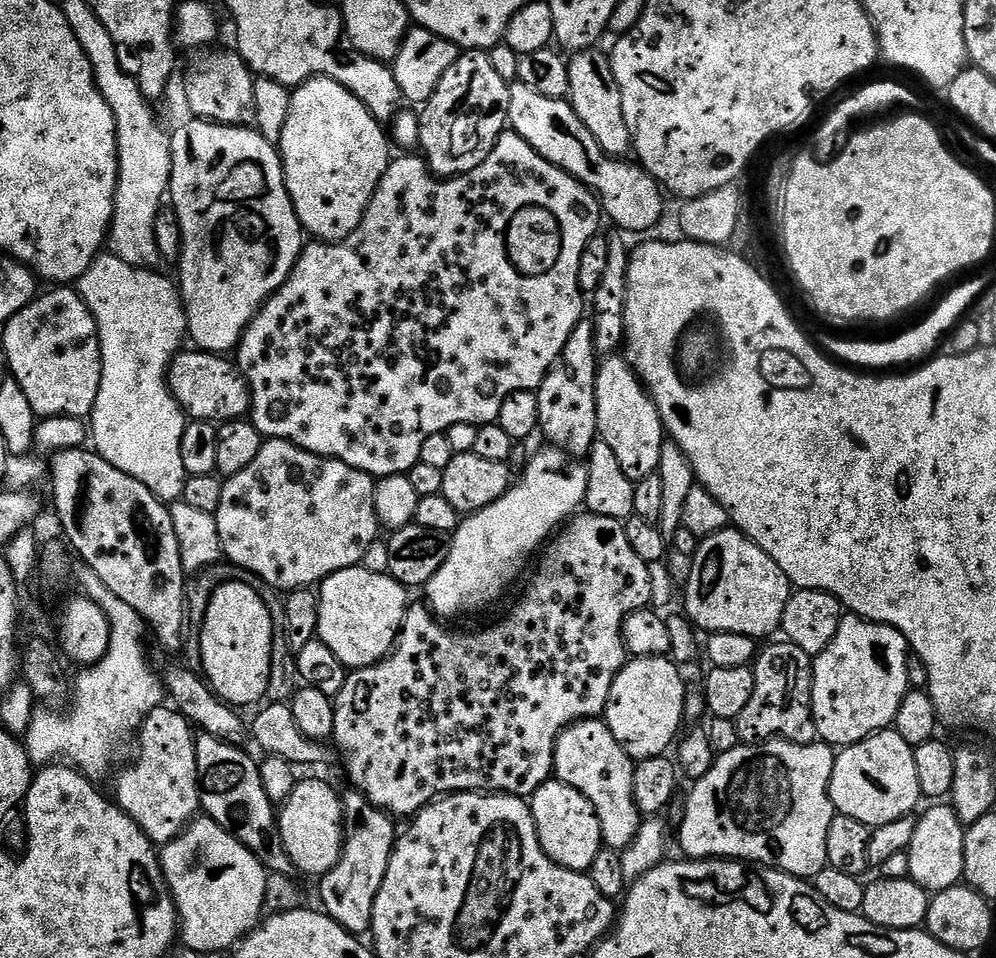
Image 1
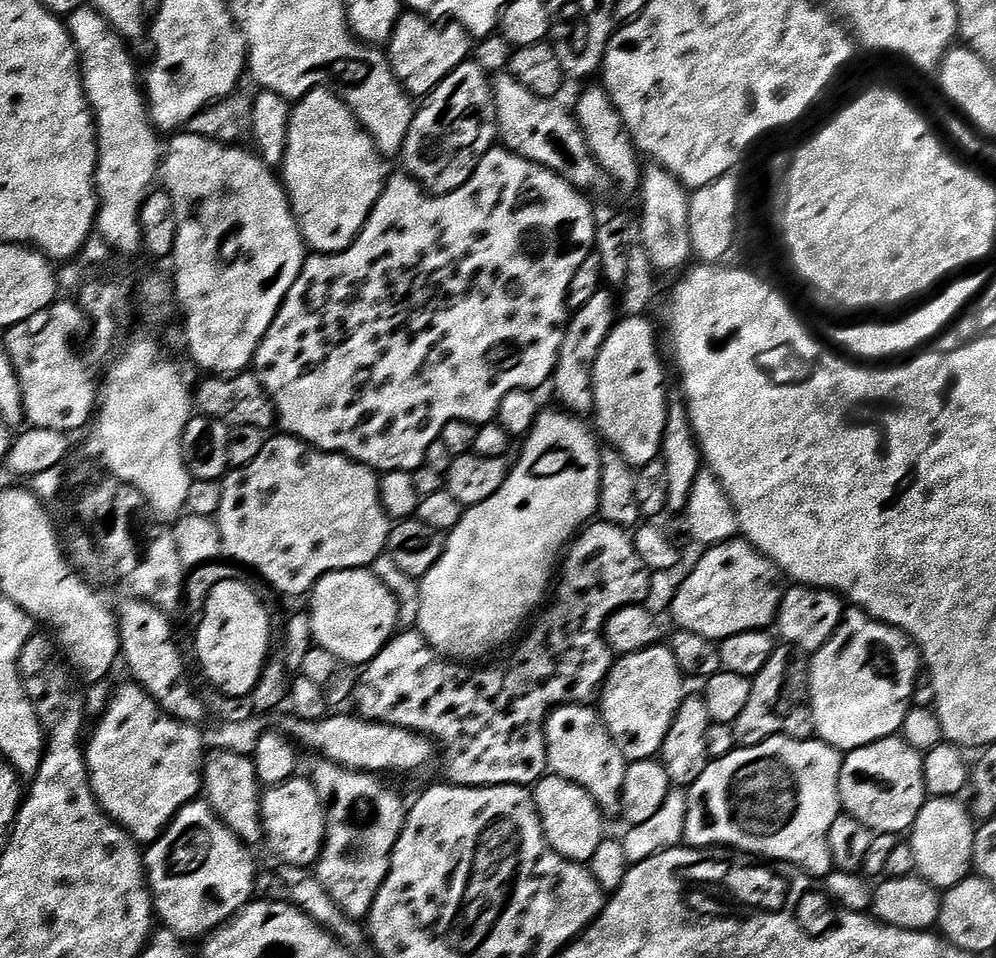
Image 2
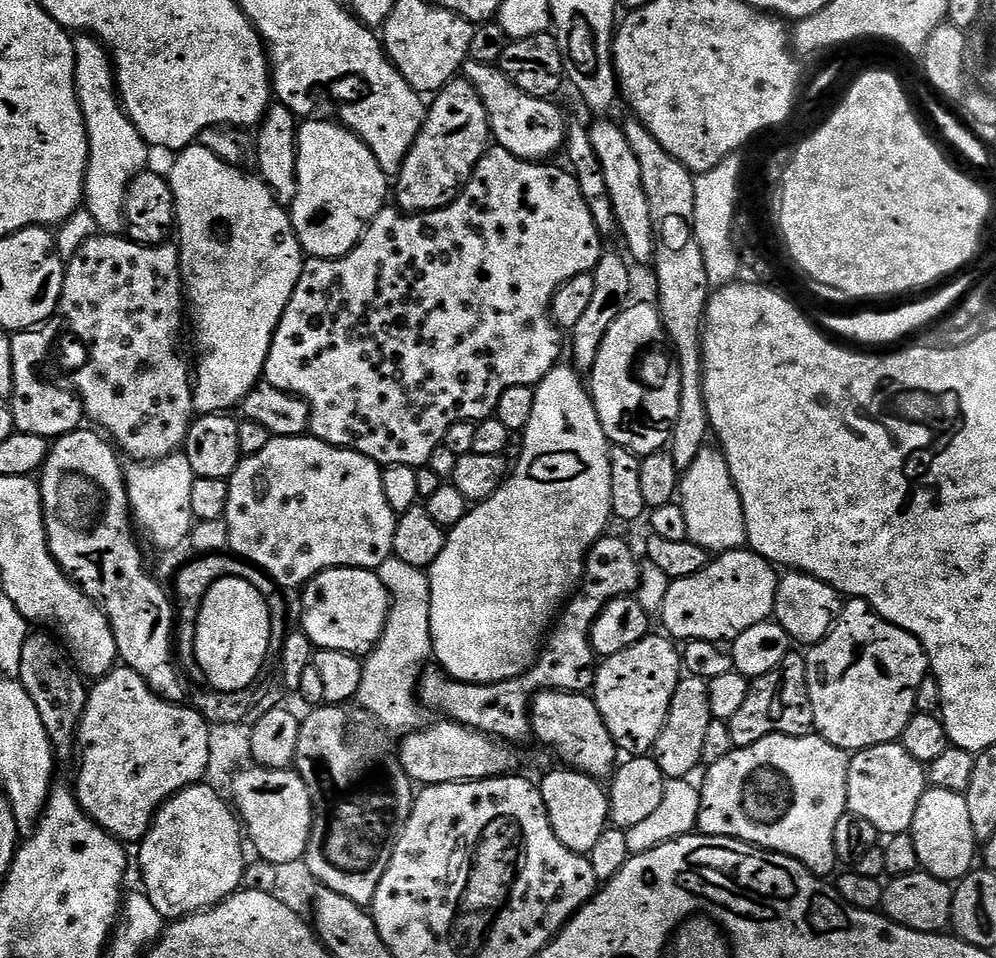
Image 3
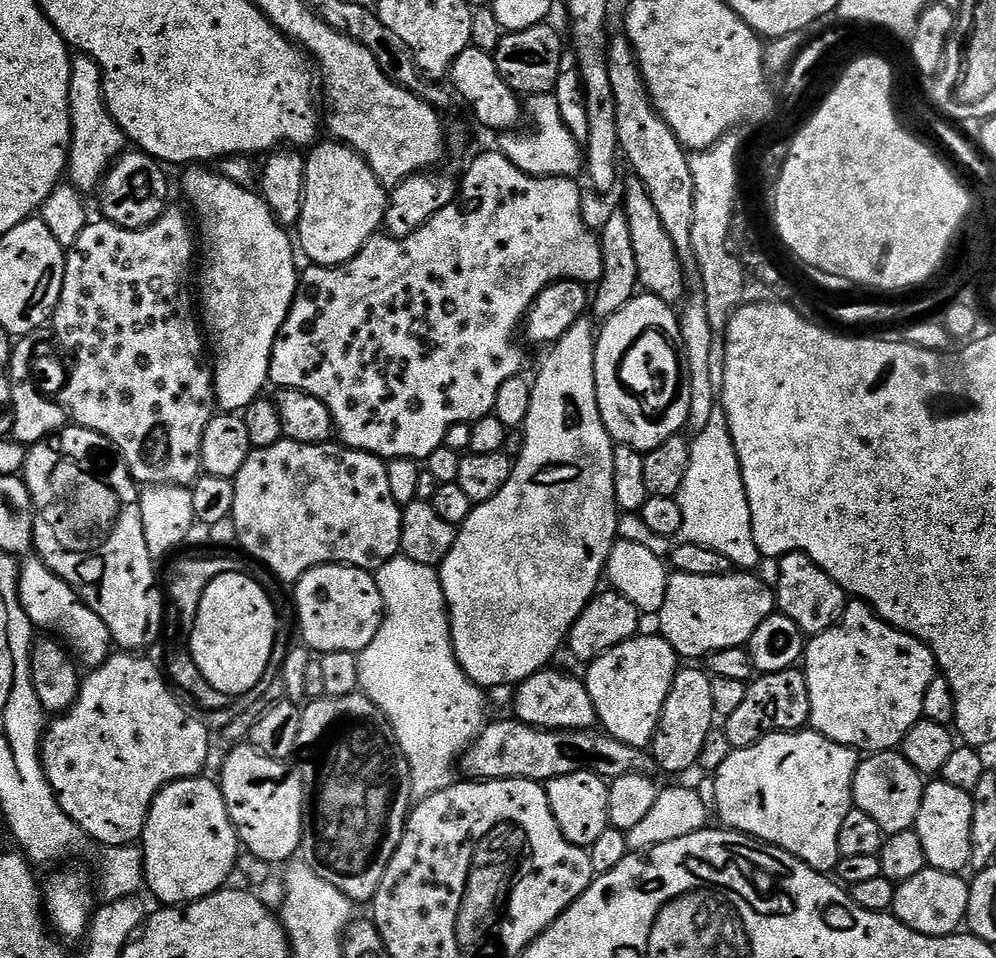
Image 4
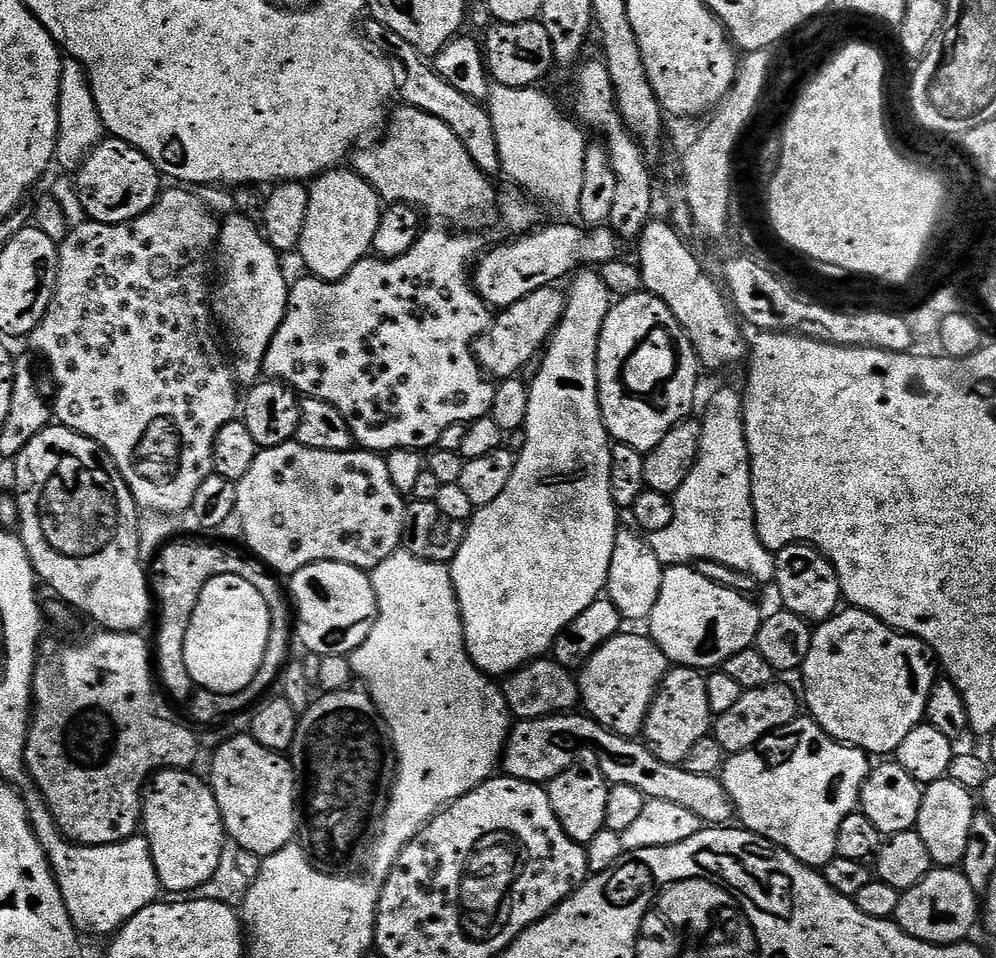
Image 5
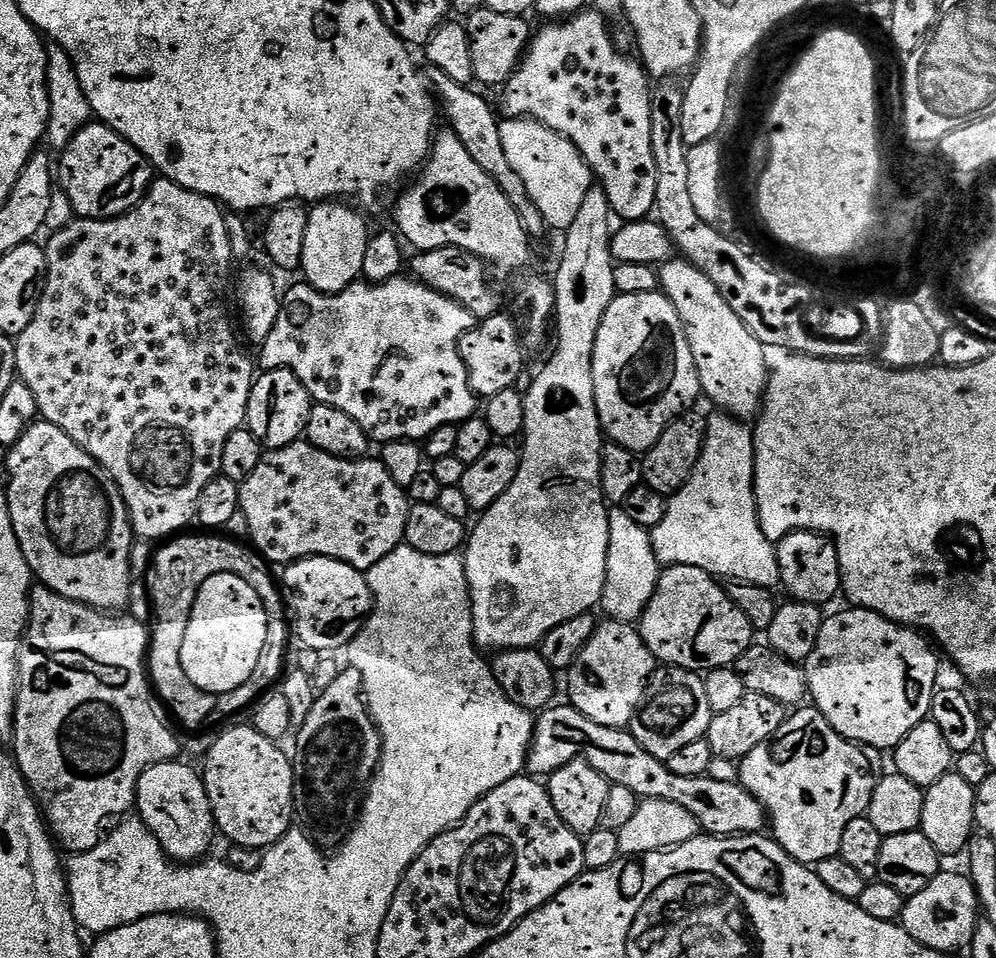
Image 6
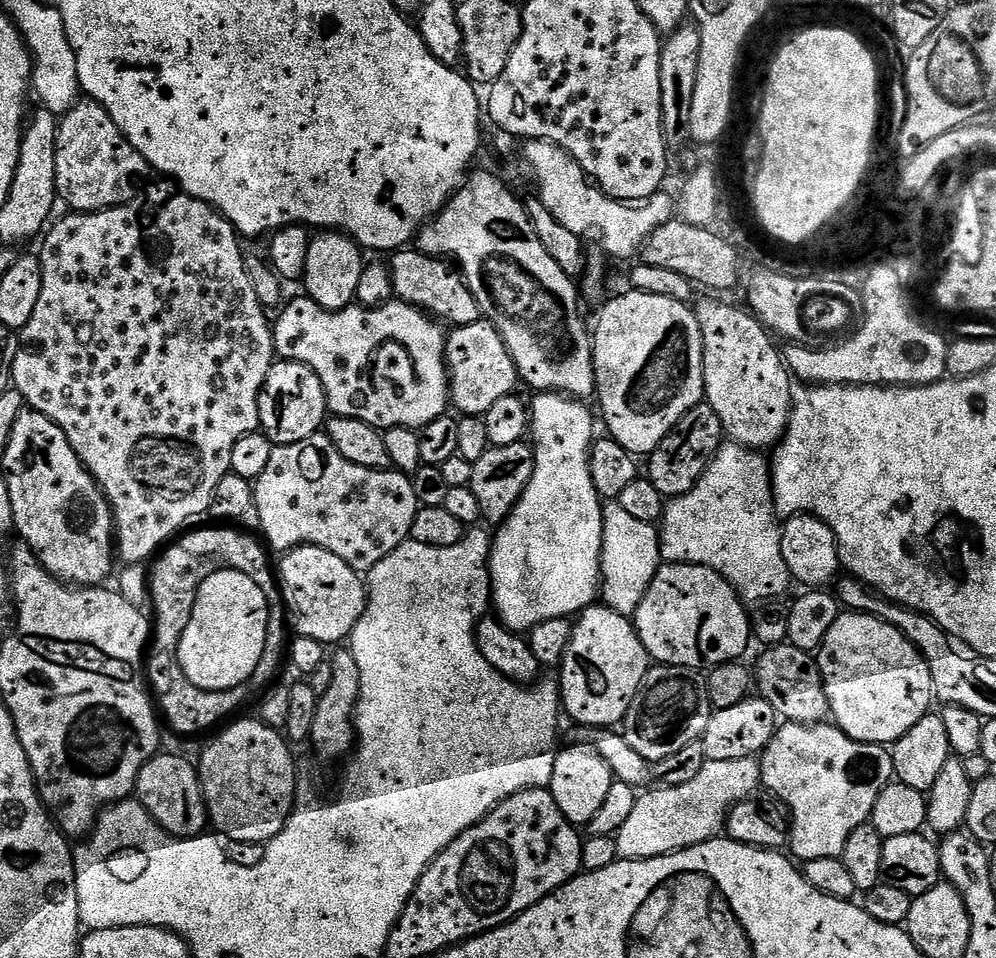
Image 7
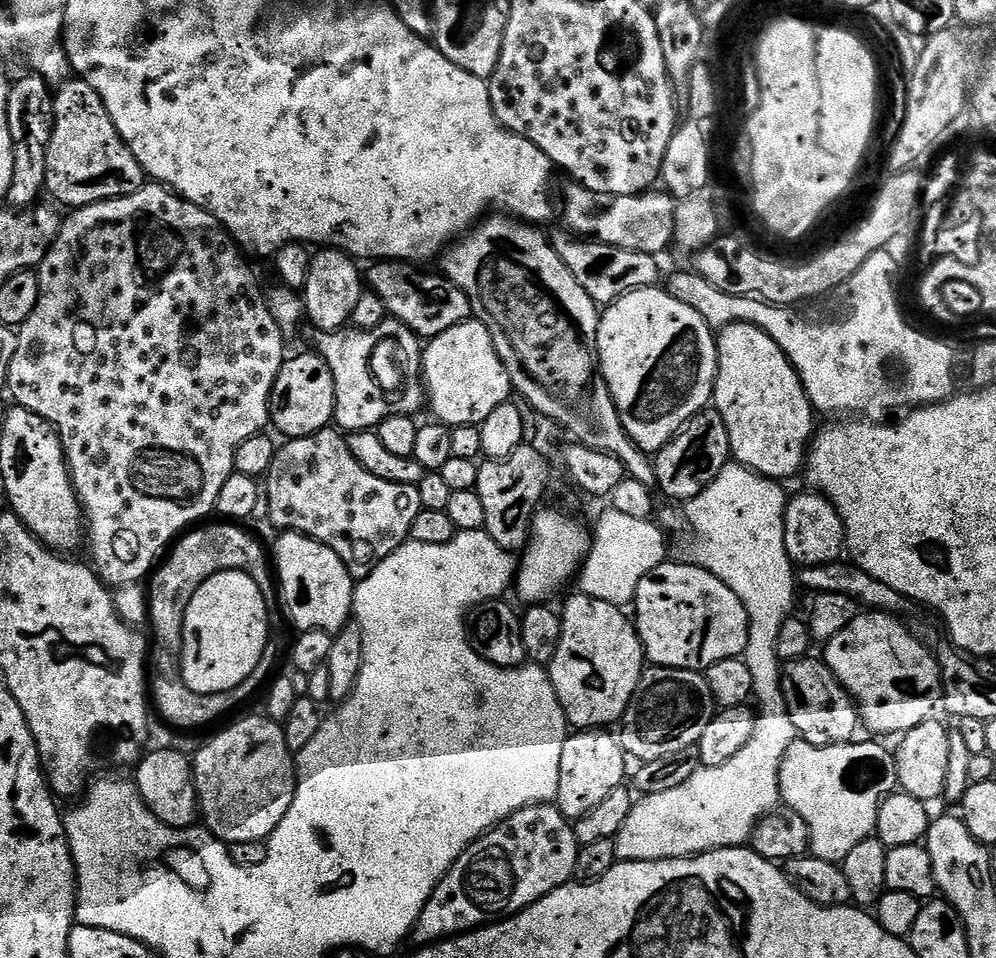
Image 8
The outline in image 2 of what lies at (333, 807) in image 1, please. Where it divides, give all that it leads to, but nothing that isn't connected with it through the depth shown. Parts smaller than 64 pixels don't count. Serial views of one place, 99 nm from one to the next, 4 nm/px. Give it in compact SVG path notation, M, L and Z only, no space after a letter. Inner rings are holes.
M293 778L287 780L284 784L278 784L269 787L263 793L260 802L260 813L264 819L264 839L267 847L272 847L272 852L277 856L277 861L290 864L293 868L308 868L315 865L320 859L320 851L324 849L324 835L328 825L326 815L326 805L320 800L320 795L315 786L312 785L311 779Z

